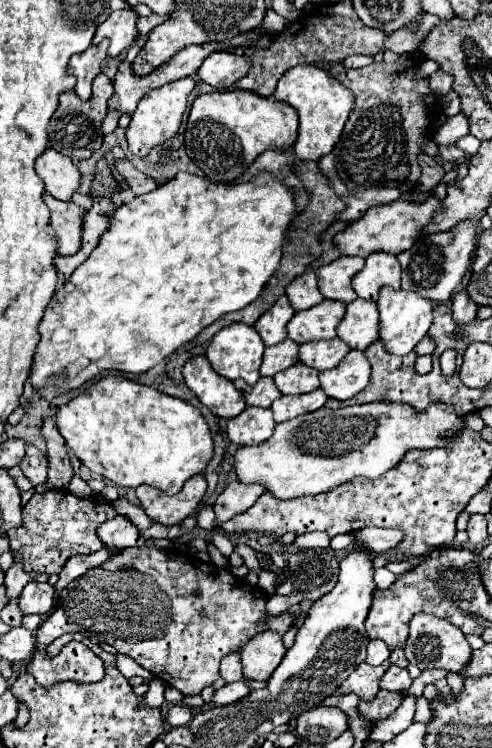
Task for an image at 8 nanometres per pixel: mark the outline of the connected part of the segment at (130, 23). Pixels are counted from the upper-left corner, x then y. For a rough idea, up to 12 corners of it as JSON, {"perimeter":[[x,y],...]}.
{"perimeter":[[110,13],[98,25],[92,43],[110,39],[108,57],[114,59],[138,35],[136,13]]}

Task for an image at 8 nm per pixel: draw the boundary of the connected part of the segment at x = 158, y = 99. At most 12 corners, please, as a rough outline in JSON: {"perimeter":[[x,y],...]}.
{"perimeter":[[184,77],[138,101],[128,149],[146,157],[178,133],[194,79]]}

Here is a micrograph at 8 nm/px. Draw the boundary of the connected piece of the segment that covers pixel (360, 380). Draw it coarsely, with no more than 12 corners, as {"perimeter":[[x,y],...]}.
{"perimeter":[[350,351],[338,367],[320,373],[332,399],[350,399],[370,377],[362,351]]}

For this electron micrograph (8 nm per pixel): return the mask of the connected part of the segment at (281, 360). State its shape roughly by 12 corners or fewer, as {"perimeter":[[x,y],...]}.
{"perimeter":[[298,343],[266,347],[260,375],[274,377],[298,361]]}

